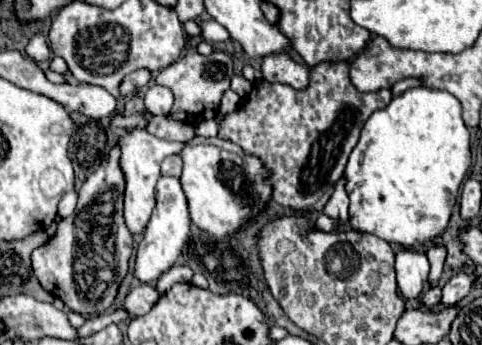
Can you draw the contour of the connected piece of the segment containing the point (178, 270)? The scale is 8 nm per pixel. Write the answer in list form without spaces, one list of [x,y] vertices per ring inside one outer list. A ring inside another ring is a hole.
[[[175,264],[169,272],[165,272],[165,274],[157,280],[155,288],[157,288],[159,294],[163,294],[163,292],[167,292],[167,290],[169,290],[173,284],[177,284],[177,282],[189,282],[191,274],[193,274],[193,270],[189,270],[187,266]]]

